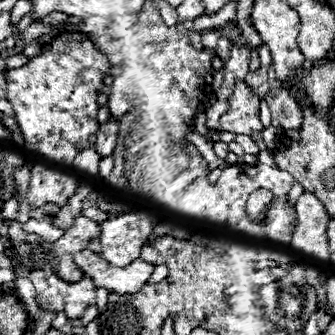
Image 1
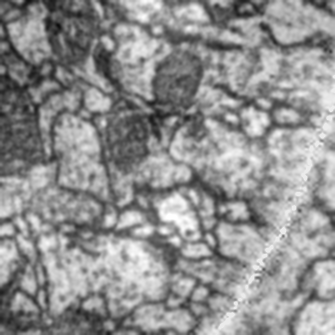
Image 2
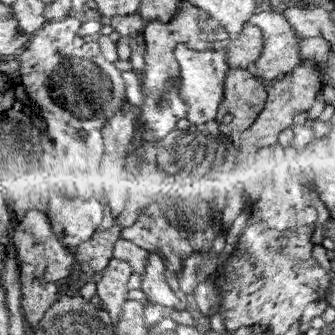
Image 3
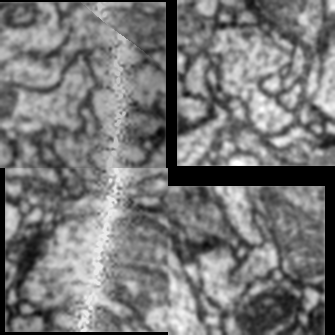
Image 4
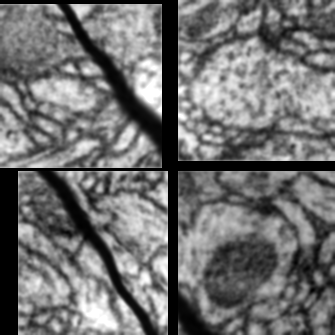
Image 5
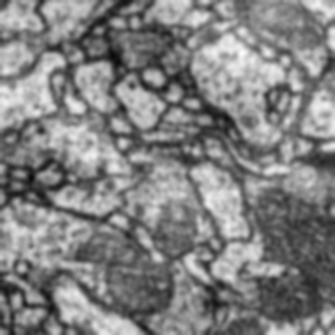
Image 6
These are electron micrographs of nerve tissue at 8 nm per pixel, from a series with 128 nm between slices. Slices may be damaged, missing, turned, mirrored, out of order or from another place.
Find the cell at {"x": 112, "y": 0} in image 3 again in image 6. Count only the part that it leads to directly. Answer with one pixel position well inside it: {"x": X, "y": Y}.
{"x": 333, "y": 114}

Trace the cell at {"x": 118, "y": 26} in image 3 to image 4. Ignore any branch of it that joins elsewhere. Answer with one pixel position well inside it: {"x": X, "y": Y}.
{"x": 309, "y": 257}

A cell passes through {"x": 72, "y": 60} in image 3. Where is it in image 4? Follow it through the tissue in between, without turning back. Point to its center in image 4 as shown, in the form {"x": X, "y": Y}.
{"x": 247, "y": 55}

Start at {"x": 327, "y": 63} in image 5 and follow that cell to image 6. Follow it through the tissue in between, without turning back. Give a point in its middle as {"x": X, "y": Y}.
{"x": 52, "y": 175}

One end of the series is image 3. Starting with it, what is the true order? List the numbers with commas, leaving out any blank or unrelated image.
3, 5, 1, 2, 6, 4

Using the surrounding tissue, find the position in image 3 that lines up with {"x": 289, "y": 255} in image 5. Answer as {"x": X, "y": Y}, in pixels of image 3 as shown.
{"x": 69, "y": 50}

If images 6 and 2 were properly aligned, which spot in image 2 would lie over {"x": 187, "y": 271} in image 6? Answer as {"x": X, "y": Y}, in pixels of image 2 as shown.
{"x": 133, "y": 96}

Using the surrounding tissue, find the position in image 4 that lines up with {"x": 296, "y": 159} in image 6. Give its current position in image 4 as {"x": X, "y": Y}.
{"x": 303, "y": 143}

